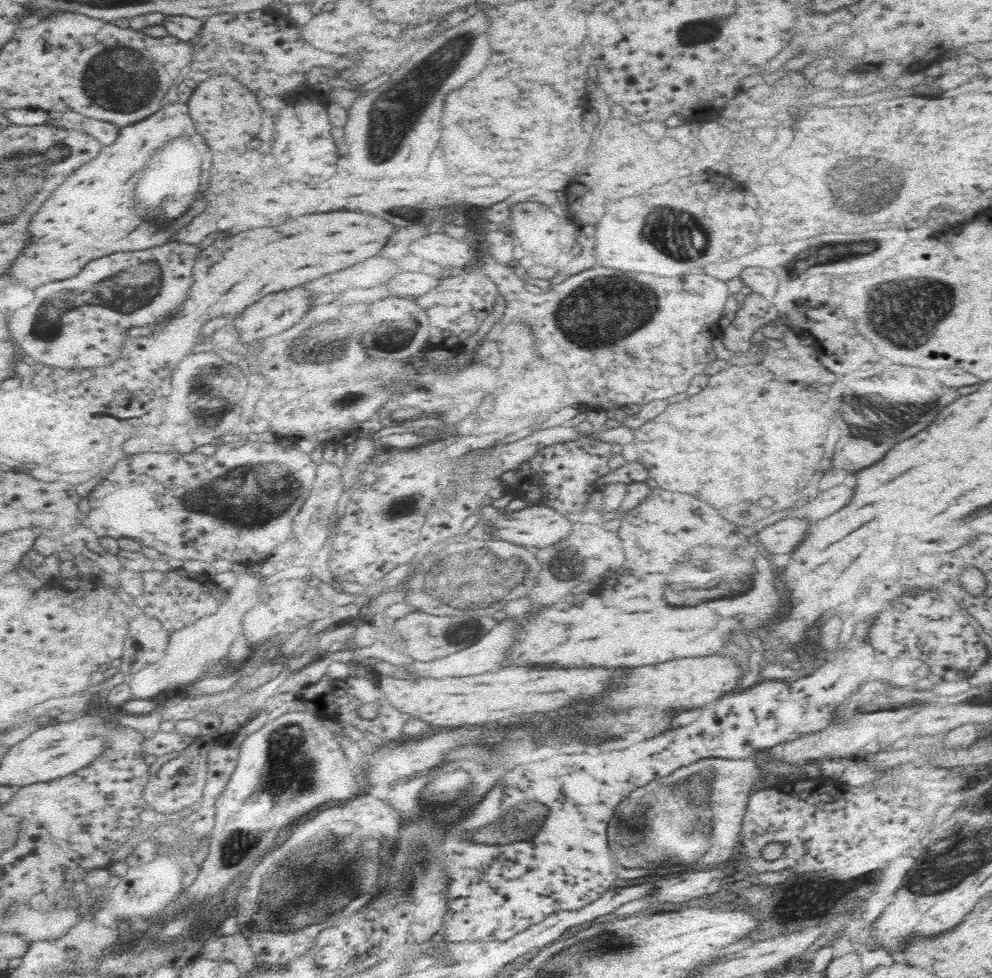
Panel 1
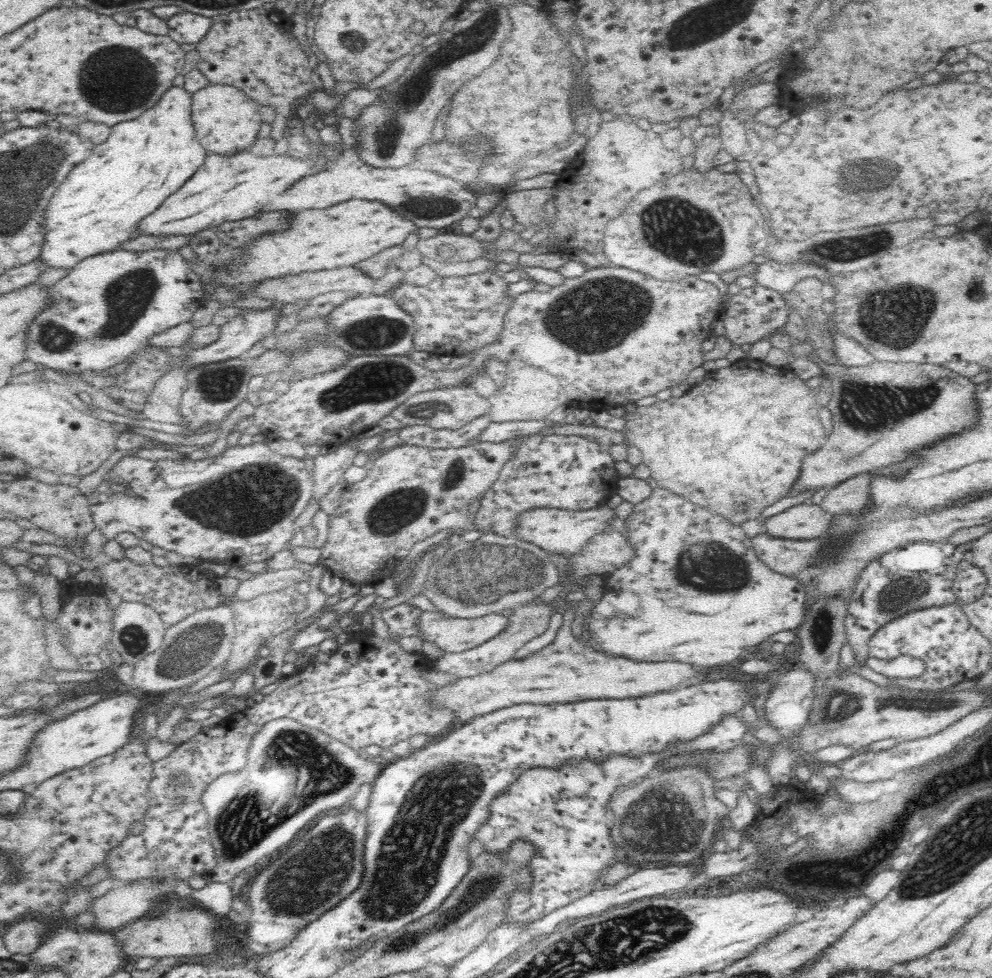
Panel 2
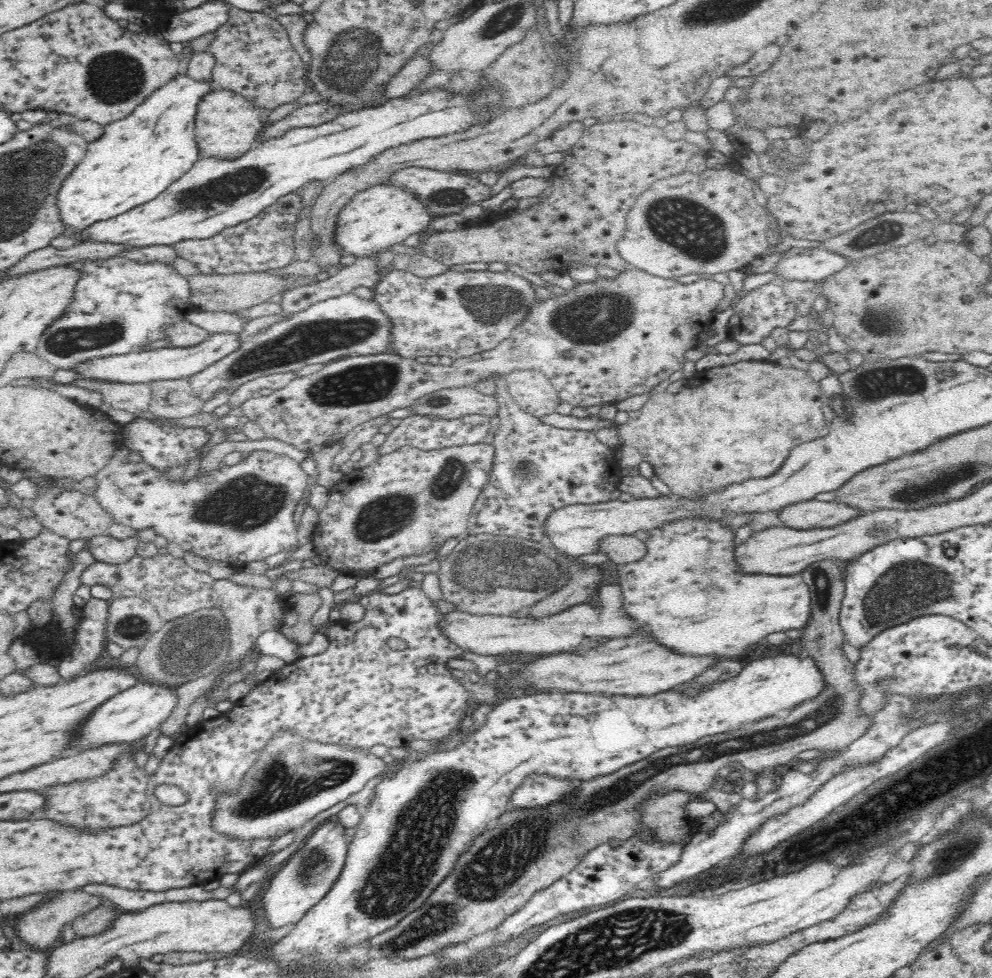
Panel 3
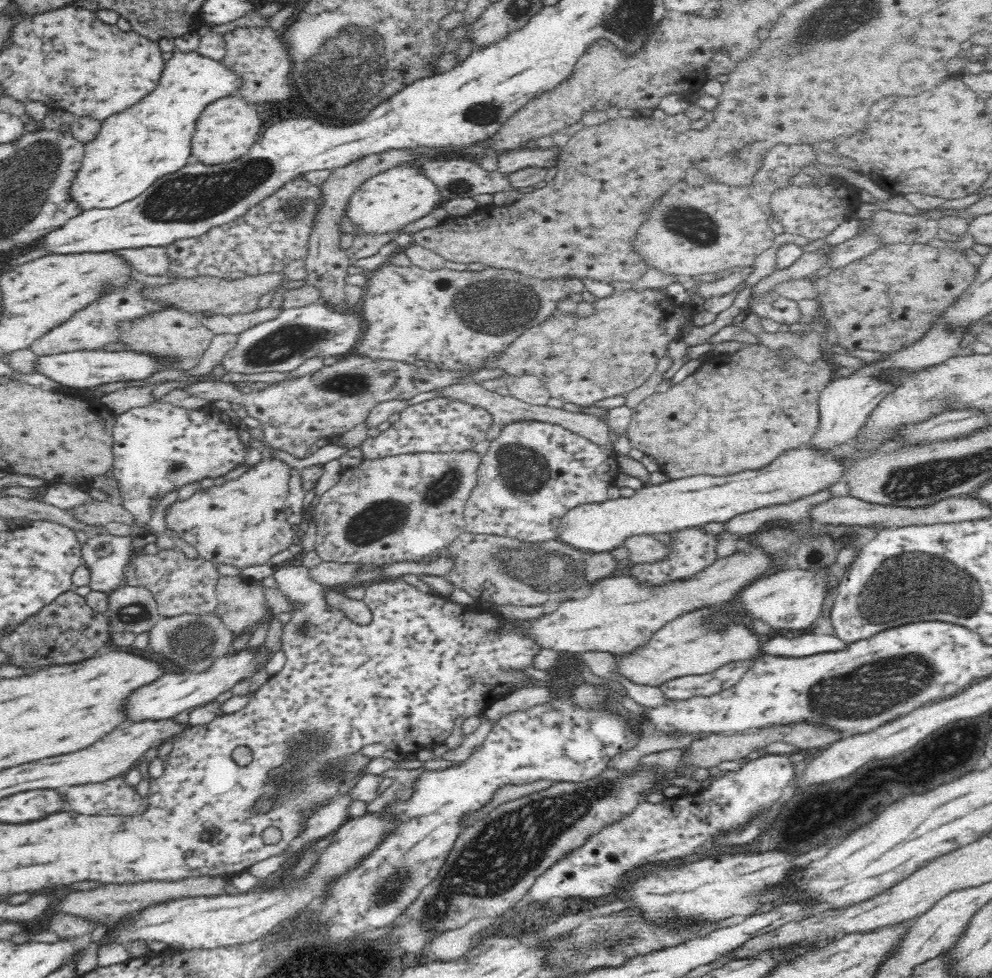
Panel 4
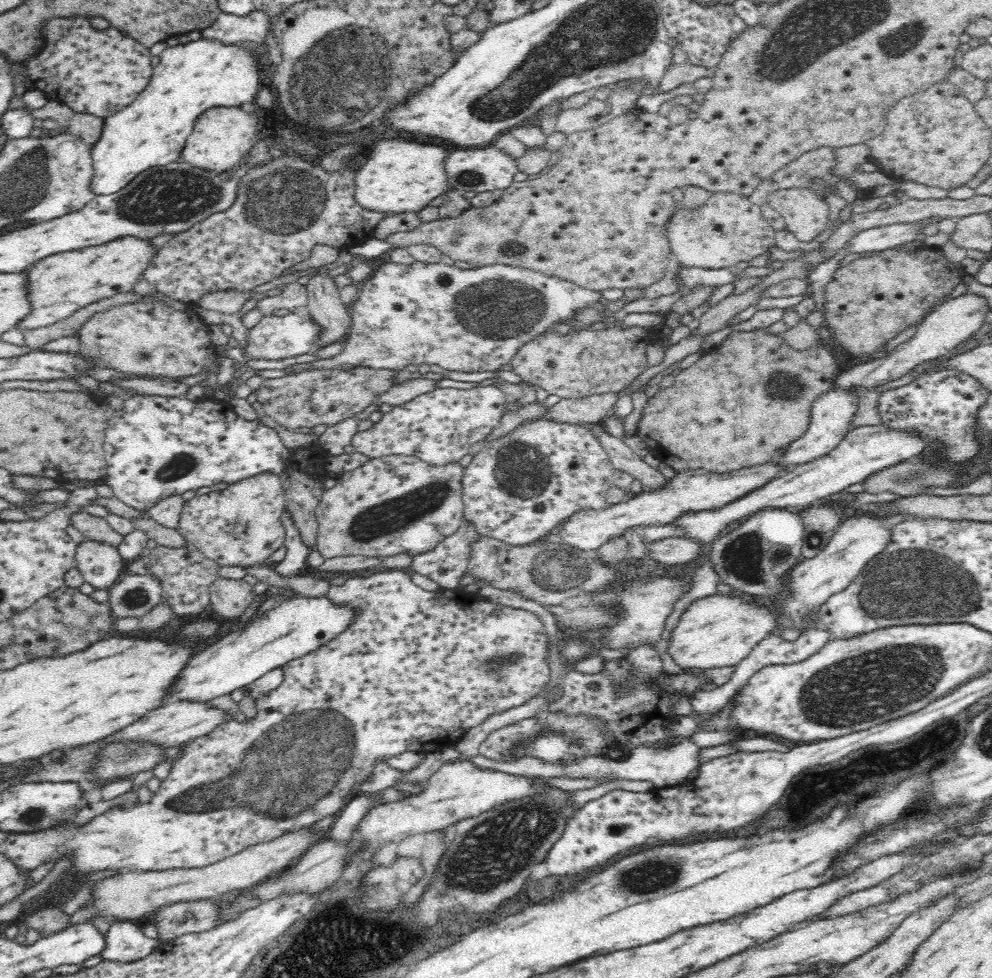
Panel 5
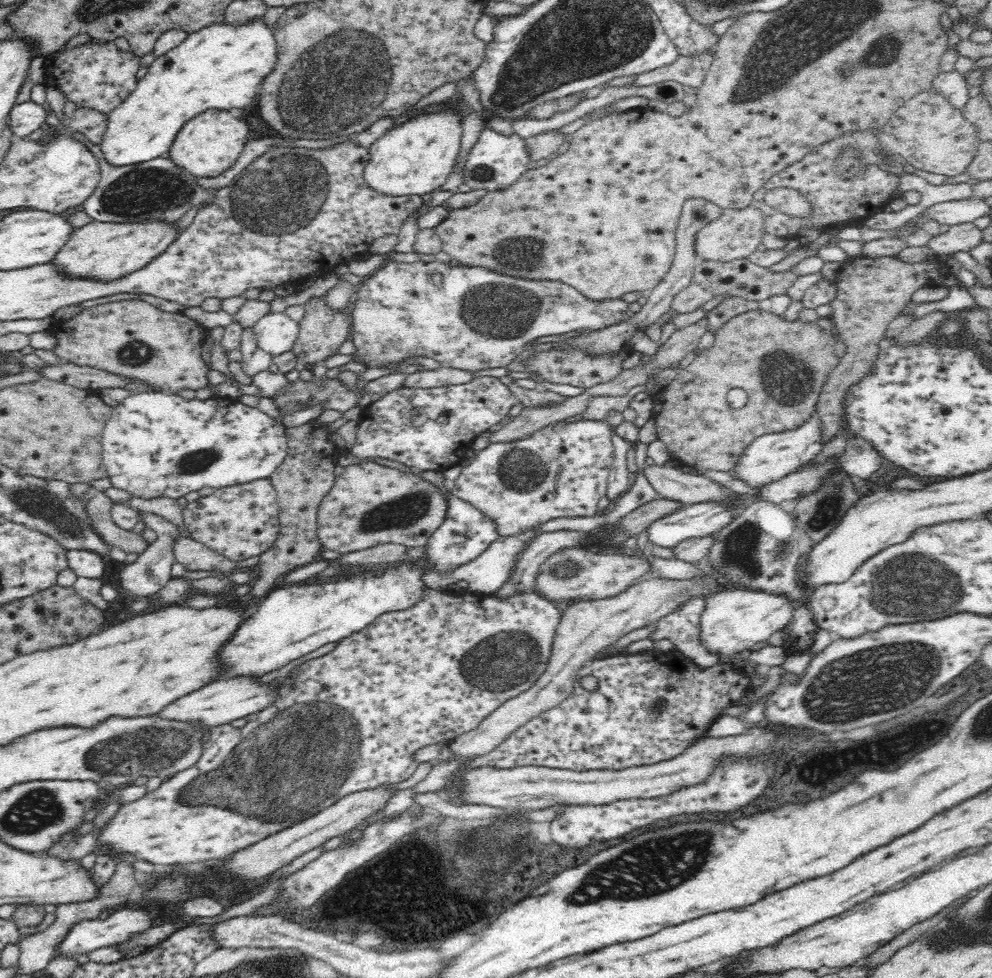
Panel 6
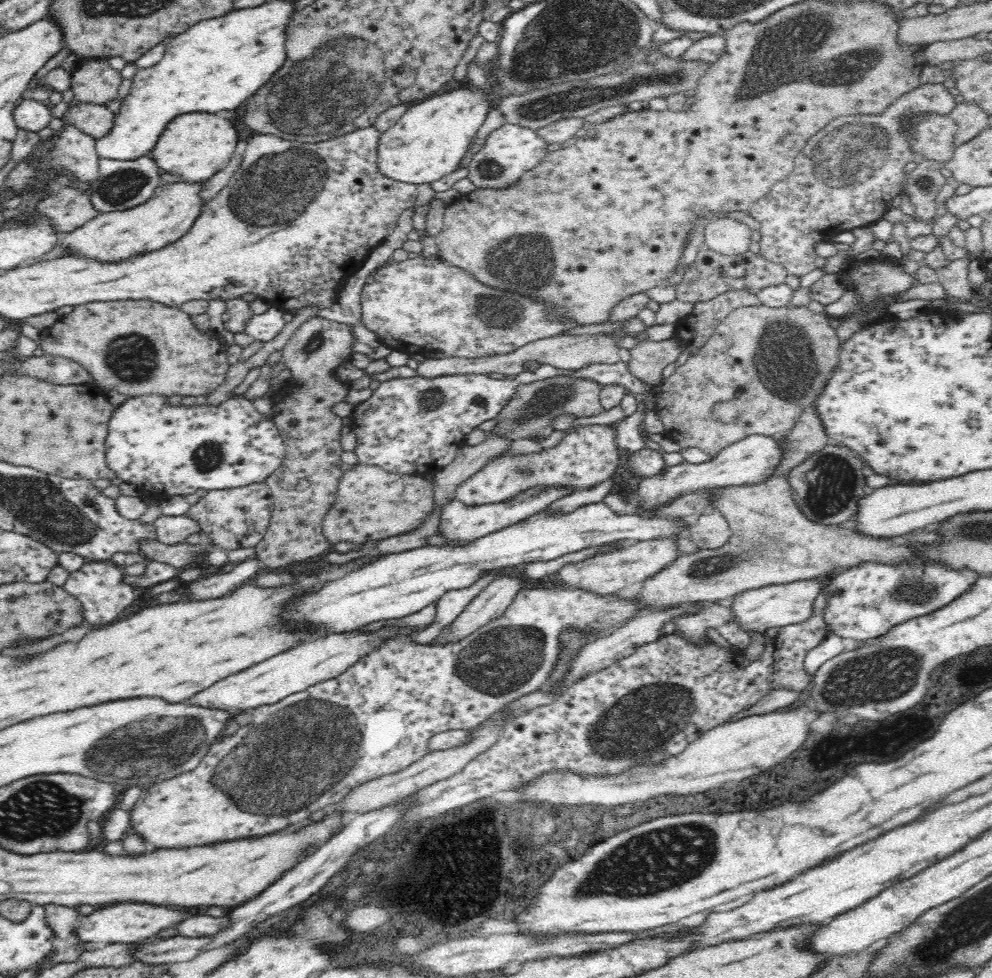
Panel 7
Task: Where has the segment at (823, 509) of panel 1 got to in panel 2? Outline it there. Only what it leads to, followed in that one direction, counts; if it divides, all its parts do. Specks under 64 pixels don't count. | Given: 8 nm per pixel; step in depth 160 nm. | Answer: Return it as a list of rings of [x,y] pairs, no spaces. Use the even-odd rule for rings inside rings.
[[[862,473],[827,490],[820,507],[831,515],[860,514],[868,504],[868,490],[874,473]]]

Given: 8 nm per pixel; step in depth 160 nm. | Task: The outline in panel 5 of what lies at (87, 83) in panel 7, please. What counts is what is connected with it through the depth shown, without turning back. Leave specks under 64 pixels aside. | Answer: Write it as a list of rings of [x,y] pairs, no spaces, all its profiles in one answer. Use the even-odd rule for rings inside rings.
[[[56,16],[42,22],[40,33],[42,33],[40,50],[36,50],[28,60],[20,62],[21,68],[18,75],[22,76],[21,82],[24,83],[27,91],[38,90],[50,101],[64,103],[74,112],[107,119],[132,104],[136,96],[144,92],[151,81],[154,66],[152,66],[153,56],[150,54],[150,48],[135,38],[123,35],[123,31],[116,27],[109,26],[100,30],[89,17]]]

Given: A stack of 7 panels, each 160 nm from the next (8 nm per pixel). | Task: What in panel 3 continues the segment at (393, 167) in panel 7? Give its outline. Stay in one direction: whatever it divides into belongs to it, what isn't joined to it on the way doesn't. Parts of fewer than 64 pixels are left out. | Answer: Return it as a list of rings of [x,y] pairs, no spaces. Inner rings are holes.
[[[380,184],[356,193],[356,198],[344,205],[338,214],[336,232],[332,234],[332,238],[342,248],[340,256],[346,252],[357,258],[368,257],[368,254],[380,254],[390,246],[404,242],[410,234],[420,233],[428,228],[432,221],[428,209],[416,197],[408,194],[406,189]]]

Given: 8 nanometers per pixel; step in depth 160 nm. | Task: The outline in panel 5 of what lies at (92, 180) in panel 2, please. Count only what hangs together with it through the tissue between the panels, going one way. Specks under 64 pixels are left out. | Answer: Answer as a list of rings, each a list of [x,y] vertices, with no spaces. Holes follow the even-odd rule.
[[[202,38],[167,47],[160,54],[158,65],[153,68],[153,75],[146,90],[140,92],[132,104],[105,119],[98,142],[91,146],[92,180],[88,189],[94,196],[118,193],[145,170],[178,160],[188,140],[188,134],[192,132],[194,122],[200,114],[208,108],[255,102],[256,95],[263,86],[263,76],[258,70],[258,64],[264,63],[266,56],[266,47],[258,47],[253,53],[248,53],[236,44],[224,45],[220,41]]]

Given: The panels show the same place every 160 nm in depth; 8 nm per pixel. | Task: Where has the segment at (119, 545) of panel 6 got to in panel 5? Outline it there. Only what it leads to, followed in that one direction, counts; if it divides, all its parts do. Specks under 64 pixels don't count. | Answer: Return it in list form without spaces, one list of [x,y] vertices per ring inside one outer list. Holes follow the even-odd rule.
[[[88,513],[70,514],[69,525],[80,530],[86,540],[98,540],[118,547],[123,536],[114,531],[106,522],[105,517],[95,517]]]

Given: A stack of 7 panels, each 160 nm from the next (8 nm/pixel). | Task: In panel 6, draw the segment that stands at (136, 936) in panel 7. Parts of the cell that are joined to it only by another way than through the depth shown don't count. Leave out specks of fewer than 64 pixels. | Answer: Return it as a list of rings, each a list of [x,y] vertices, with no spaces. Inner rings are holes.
[[[127,905],[115,910],[114,914],[105,920],[85,920],[74,924],[68,930],[68,934],[62,938],[62,942],[58,944],[54,954],[56,956],[76,958],[79,954],[88,954],[100,948],[130,940],[143,933],[144,930],[148,930],[148,927],[152,926],[152,924],[154,924],[154,918],[150,914],[146,914],[144,910],[132,909]]]

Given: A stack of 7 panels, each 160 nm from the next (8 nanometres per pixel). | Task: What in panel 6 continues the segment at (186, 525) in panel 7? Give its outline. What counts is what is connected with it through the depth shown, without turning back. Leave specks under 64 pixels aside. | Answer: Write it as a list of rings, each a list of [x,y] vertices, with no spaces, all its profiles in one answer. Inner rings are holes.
[[[138,510],[138,516],[140,516],[143,526],[156,532],[157,540],[152,544],[148,544],[146,550],[140,553],[137,560],[133,563],[128,563],[128,566],[118,575],[117,588],[119,590],[119,597],[117,603],[119,604],[126,603],[129,605],[136,598],[150,598],[150,596],[154,596],[159,590],[162,590],[173,578],[171,572],[175,556],[172,550],[172,543],[174,538],[178,536],[178,527],[156,514]]]

